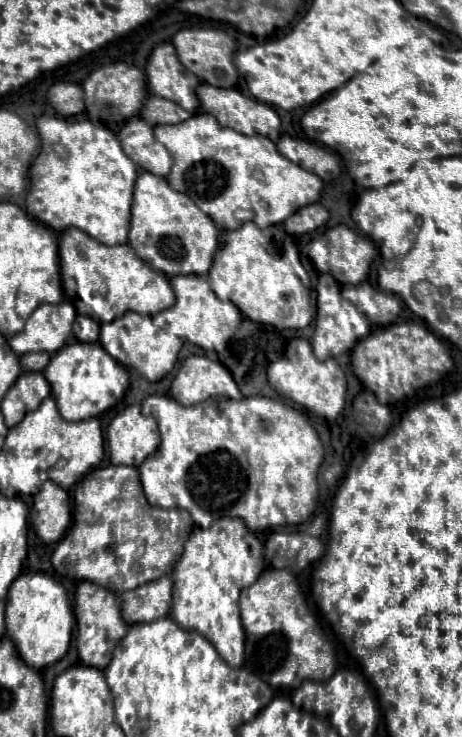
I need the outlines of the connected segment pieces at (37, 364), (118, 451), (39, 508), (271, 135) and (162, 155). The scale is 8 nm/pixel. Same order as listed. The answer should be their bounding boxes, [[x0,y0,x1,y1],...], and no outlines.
[[19,352,51,372],[107,404,159,466],[31,482,71,544],[197,84,281,142],[119,118,171,176]]

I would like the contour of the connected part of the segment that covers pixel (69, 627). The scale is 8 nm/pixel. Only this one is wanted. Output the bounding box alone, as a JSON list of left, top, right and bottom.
[5,572,73,670]

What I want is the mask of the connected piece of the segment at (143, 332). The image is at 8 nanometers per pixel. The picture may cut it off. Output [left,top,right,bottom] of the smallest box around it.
[99,312,183,382]

